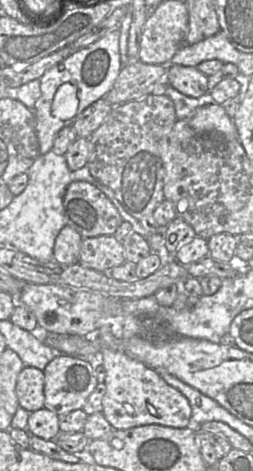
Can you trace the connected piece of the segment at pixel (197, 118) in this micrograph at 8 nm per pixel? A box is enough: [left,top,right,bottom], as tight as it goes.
[186,103,237,139]

